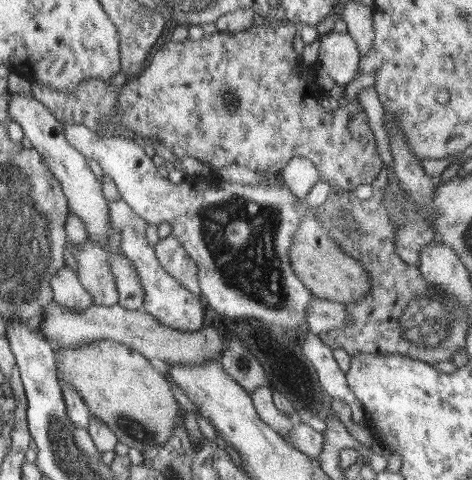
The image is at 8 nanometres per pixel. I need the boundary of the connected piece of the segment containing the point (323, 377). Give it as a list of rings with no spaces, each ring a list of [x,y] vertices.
[[[306,328],[301,335],[296,336],[303,341],[302,352],[315,367],[319,382],[329,397],[339,399],[351,407],[352,420],[357,425],[367,421],[363,406],[353,395],[348,382],[346,372],[338,365],[334,354],[329,346],[321,344],[318,336]]]

